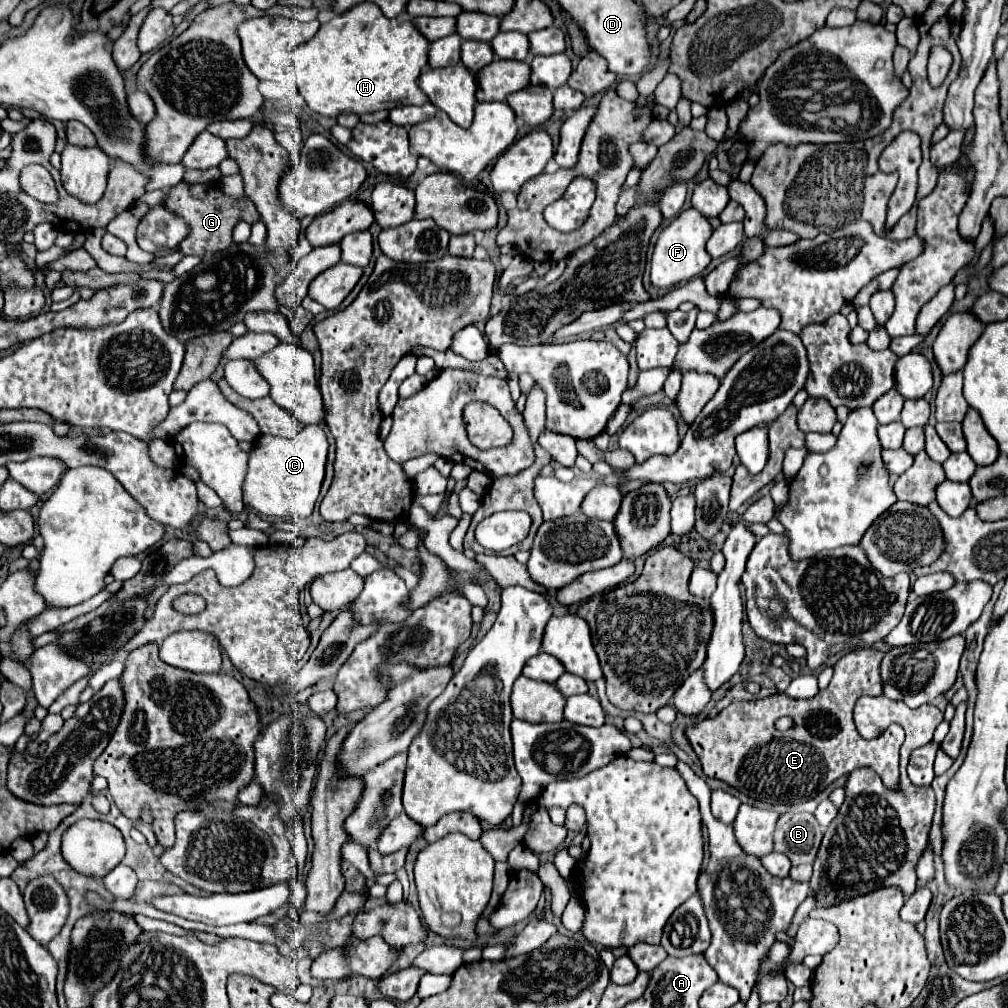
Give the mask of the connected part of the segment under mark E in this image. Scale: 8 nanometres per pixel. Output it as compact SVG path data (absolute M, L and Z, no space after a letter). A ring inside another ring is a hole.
M855 649L841 655L833 669L833 679L825 691L819 691L813 699L789 699L781 693L775 693L765 699L757 701L743 701L731 703L715 717L707 717L699 723L693 723L685 729L685 735L697 753L703 773L711 779L721 779L731 787L739 789L741 793L775 803L803 803L817 793L821 793L829 783L835 779L849 775L859 767L871 767L881 779L885 781L888 789L898 789L899 784L899 747L905 741L903 727L889 727L883 737L877 739L863 739L853 723L853 705L861 695L881 695L881 677L879 677L879 663L883 659L881 651L875 649ZM779 717L793 717L793 727L787 731L775 729L775 721Z

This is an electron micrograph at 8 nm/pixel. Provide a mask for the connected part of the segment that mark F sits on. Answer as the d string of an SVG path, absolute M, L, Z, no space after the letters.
M685 209L679 213L679 217L675 217L675 221L671 225L667 225L655 245L653 251L653 261L651 261L651 283L655 287L675 287L679 283L687 283L693 277L701 275L709 263L711 263L711 255L705 251L705 243L711 237L711 223L707 217L703 217L697 209Z

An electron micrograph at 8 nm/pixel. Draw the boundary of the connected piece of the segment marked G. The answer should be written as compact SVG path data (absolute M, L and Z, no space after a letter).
M183 181L183 183L169 189L169 197L165 199L163 205L169 211L177 213L181 219L185 219L185 223L189 225L189 235L187 235L187 239L183 239L179 243L177 251L187 253L187 255L197 255L197 257L205 257L207 253L217 253L217 251L227 249L233 243L231 233L233 233L233 227L239 219L243 219L247 223L255 223L261 219L255 205L249 199L233 201L221 193L219 185L213 187L211 183L191 185L191 183Z

